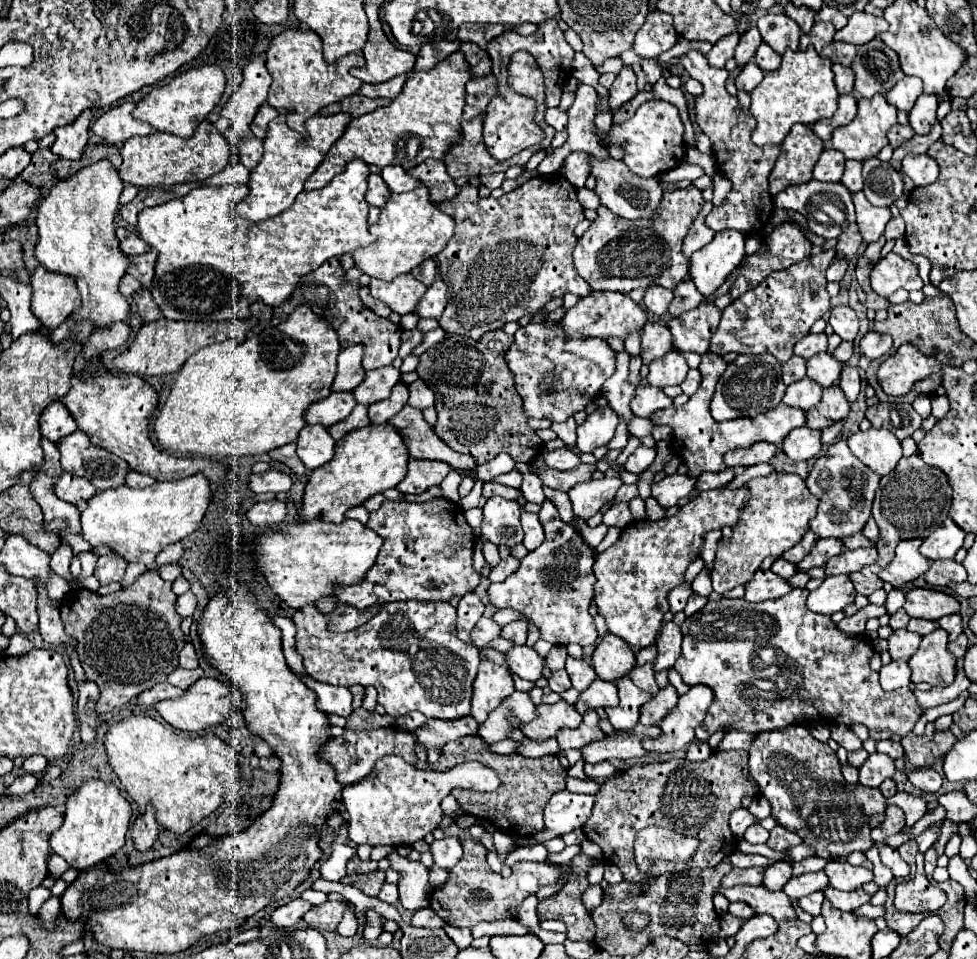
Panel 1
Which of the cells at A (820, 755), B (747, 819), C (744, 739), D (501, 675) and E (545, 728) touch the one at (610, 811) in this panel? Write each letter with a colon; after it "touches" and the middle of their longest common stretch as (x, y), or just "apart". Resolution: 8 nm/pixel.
A: touches (751, 775)
B: touches (729, 824)
C: touches (731, 750)
D: apart
E: apart

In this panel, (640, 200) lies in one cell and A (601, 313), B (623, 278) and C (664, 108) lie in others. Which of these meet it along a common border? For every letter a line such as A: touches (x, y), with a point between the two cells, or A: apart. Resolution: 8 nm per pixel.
A: apart
B: touches (636, 218)
C: touches (636, 174)

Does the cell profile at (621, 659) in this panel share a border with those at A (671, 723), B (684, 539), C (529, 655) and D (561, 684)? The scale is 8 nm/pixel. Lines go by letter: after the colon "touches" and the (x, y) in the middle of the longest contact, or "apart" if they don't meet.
A: apart
B: touches (623, 640)
C: apart
D: apart

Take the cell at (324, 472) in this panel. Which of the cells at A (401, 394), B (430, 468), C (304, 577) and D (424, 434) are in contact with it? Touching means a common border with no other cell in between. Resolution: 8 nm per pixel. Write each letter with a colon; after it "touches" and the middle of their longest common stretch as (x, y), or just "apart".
A: touches (379, 424)
B: touches (404, 474)
C: touches (323, 520)
D: touches (401, 438)

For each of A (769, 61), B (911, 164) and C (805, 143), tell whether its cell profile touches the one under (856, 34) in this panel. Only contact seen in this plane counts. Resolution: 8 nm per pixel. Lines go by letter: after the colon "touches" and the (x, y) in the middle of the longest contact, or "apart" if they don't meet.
A: apart
B: apart
C: apart

